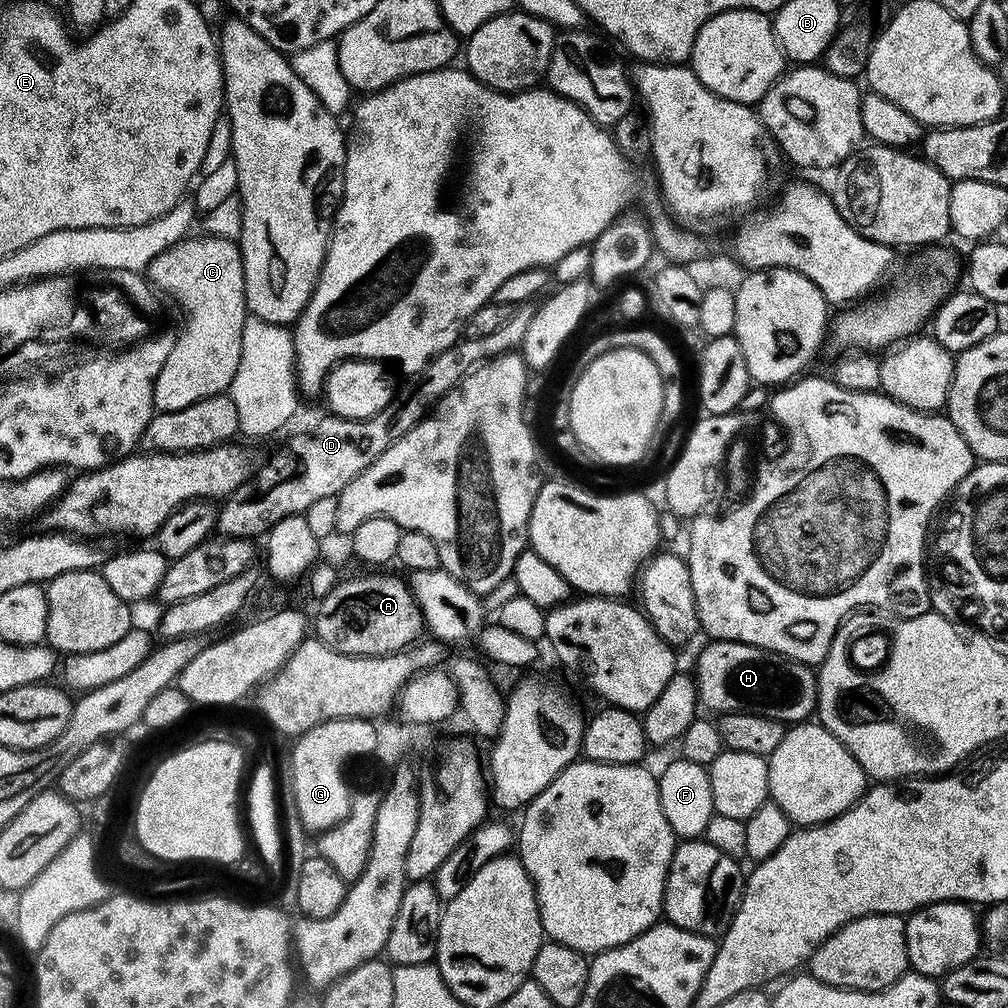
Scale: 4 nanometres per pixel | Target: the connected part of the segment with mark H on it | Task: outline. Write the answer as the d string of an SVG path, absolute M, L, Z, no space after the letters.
M713 639L700 652L696 660L696 695L699 703L704 704L712 714L726 712L745 712L755 716L769 716L772 720L779 720L791 726L797 722L804 722L808 716L817 711L816 695L818 694L817 673L811 667L797 660L780 656L777 652L768 652L764 648L756 648L752 644L742 644L739 640Z

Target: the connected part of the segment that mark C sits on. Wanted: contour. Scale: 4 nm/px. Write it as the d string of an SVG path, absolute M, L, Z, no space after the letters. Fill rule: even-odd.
M199 234L200 236L193 238L188 236L181 241L178 241L170 248L162 251L160 255L156 255L154 259L148 264L146 269L147 279L161 292L166 292L170 297L174 298L177 304L186 312L184 318L184 326L181 332L177 333L174 349L170 350L169 357L166 358L166 363L158 372L158 378L155 379L154 386L154 404L156 411L159 412L173 412L174 410L185 409L186 406L193 405L194 402L205 400L210 396L217 396L225 393L232 384L234 374L237 373L238 364L241 362L241 348L242 348L242 329L248 319L250 313L248 311L248 304L245 302L245 272L242 266L242 258L239 245L228 238L211 236L207 234Z

